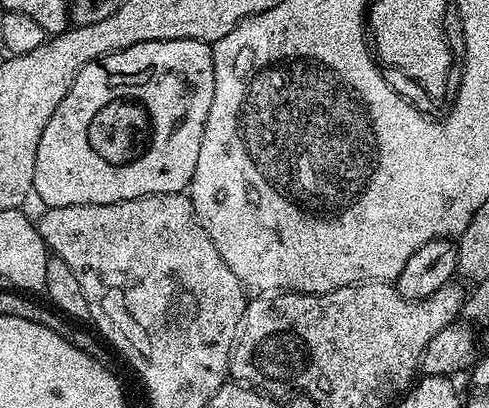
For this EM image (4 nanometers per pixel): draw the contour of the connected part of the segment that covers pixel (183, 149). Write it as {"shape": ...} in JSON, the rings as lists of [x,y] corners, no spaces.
{"shape":[[[200,40],[141,42],[137,46],[129,46],[120,52],[111,52],[108,56],[89,62],[83,67],[77,74],[69,94],[65,94],[57,110],[53,110],[53,118],[49,118],[41,134],[41,142],[37,142],[37,166],[33,170],[33,192],[36,197],[39,195],[43,206],[60,208],[78,204],[116,204],[126,200],[136,200],[142,196],[160,196],[190,189],[193,170],[197,170],[197,154],[201,154],[201,138],[205,130],[205,122],[209,118],[209,106],[213,102],[215,89],[211,49],[212,45],[203,44]]]}

